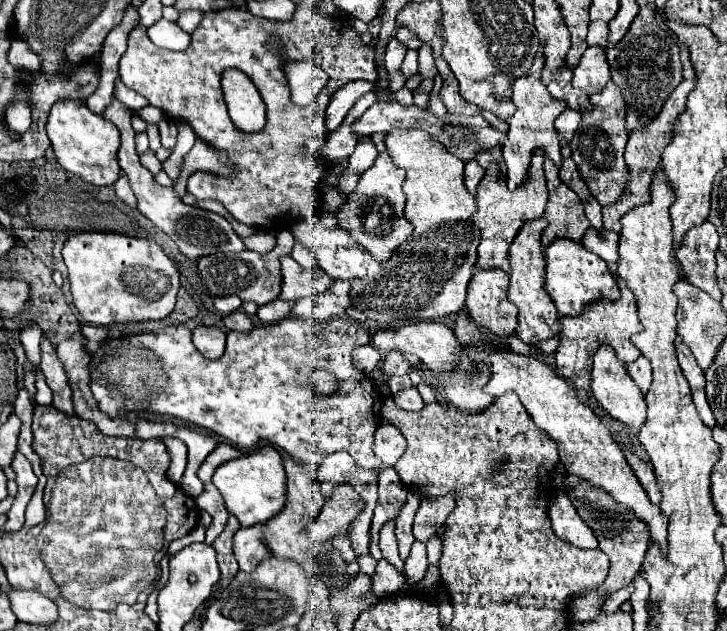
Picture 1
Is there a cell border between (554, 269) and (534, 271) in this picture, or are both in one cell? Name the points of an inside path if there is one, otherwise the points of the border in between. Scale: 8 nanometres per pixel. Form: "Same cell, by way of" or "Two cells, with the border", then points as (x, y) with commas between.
Two cells, with the border (544, 247), (544, 255), (546, 262), (544, 287), (546, 293), (551, 297), (551, 300), (553, 300), (554, 305), (557, 307), (560, 317)

